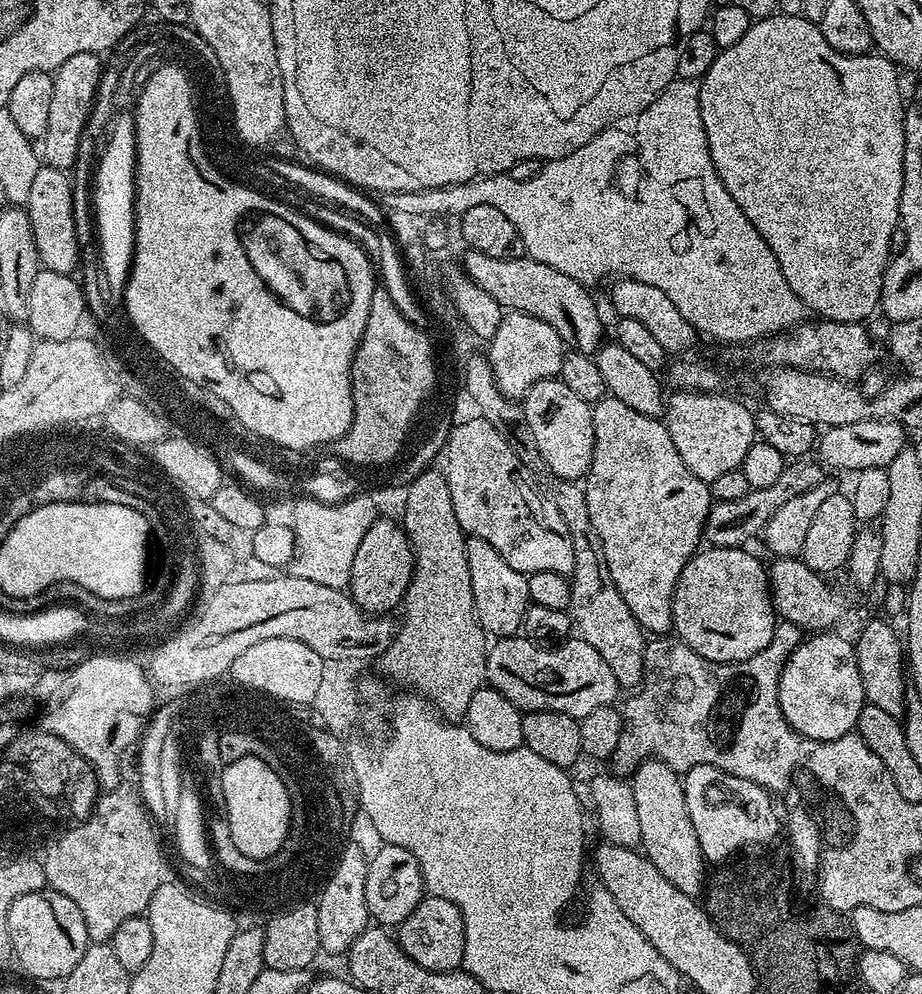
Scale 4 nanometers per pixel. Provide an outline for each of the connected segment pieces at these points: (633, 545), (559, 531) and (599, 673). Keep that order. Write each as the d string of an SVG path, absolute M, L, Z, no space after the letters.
M605 395L604 399L592 405L592 421L594 422L594 454L588 467L588 475L584 477L582 483L586 494L586 507L590 510L590 522L594 522L594 530L598 530L598 538L602 538L602 554L606 558L606 566L610 566L610 578L614 578L614 586L618 586L618 594L622 594L622 602L626 602L626 606L630 606L630 614L634 614L634 618L645 633L671 633L673 631L672 599L674 590L686 562L690 562L690 558L695 556L701 547L704 523L714 503L712 489L706 481L692 473L686 466L686 462L682 462L678 449L674 447L674 438L670 438L668 425L663 419L638 414L638 410L626 406L626 402L618 402L618 398Z
M465 418L455 425L448 436L448 468L446 475L450 486L450 502L454 502L454 514L458 517L458 526L468 536L482 538L482 542L490 542L502 558L514 570L525 574L554 570L554 574L571 577L574 570L574 546L570 546L570 534L566 530L566 522L562 522L562 514L551 506L546 506L543 495L534 487L534 481L518 462L518 454L510 450L506 438L490 426L490 422L479 418Z
M523 634L497 639L486 658L487 683L524 712L554 710L574 717L615 701L618 685L602 654L585 640L569 638L555 646L535 644Z

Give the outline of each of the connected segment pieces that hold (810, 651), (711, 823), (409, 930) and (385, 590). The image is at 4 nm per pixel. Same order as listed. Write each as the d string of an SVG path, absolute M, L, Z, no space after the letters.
M824 630L809 635L812 636L809 640L808 637L801 639L794 654L790 654L778 682L778 702L786 722L799 736L808 740L837 740L849 735L855 729L858 714L862 714L866 703L853 641L844 636L835 636L836 634L835 631Z
M694 766L683 773L682 779L686 810L690 810L690 822L694 826L694 834L698 834L698 846L702 846L702 854L709 865L723 865L735 857L732 856L735 852L740 852L743 848L756 848L759 844L768 844L779 832L781 835L782 816L776 813L776 808L772 805L773 797L757 784L740 780L734 774L726 774L714 766Z
M425 895L418 907L398 925L394 939L400 949L418 966L435 972L455 972L464 963L464 947L466 946L466 930L462 922L462 913L454 902L446 898Z
M378 518L372 525L370 526L370 530L366 530L366 538L362 538L362 542L358 545L358 554L354 554L354 566L350 570L349 580L347 584L347 591L350 593L353 602L359 606L363 612L367 612L369 614L388 614L393 610L391 608L399 609L401 605L404 603L404 595L406 594L406 590L408 589L408 583L410 582L410 578L412 577L412 547L410 546L410 542L408 541L408 536L403 530L403 527L399 523L396 524L392 520L384 520L384 518Z

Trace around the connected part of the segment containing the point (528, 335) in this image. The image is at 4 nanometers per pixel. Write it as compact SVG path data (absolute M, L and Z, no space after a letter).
M511 310L501 315L498 330L494 330L486 348L486 359L498 390L517 402L523 401L525 394L538 382L559 377L566 351L566 345L562 338L558 338L558 330L554 330L554 326L546 326L542 318Z

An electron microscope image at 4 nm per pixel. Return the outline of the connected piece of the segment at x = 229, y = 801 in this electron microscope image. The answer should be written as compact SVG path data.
M252 756L227 761L222 769L224 773L218 776L224 808L222 812L230 824L234 846L251 860L270 858L286 842L291 828L291 795L282 778L261 758Z

